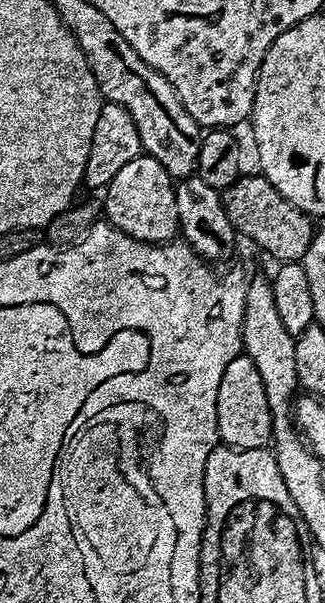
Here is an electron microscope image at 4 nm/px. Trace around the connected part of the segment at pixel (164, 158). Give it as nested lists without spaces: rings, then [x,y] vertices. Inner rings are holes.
[[[166,80],[163,86],[153,86],[153,92],[163,102],[167,114],[165,114],[163,108],[157,108],[157,104],[151,104],[151,100],[145,100],[147,94],[141,94],[143,86],[117,86],[117,88],[115,86],[105,86],[105,88],[113,96],[121,96],[133,106],[134,118],[137,118],[137,122],[139,122],[137,130],[141,130],[139,142],[145,142],[142,151],[146,155],[161,158],[161,162],[165,162],[165,166],[169,166],[169,170],[173,170],[173,178],[186,178],[196,175],[195,167],[197,166],[201,128],[198,124],[189,124],[191,115],[185,110],[183,101],[179,99],[179,95],[175,93],[175,88],[169,81]],[[167,116],[171,118],[171,122],[175,122],[175,128],[177,128],[179,134],[167,132]]]

